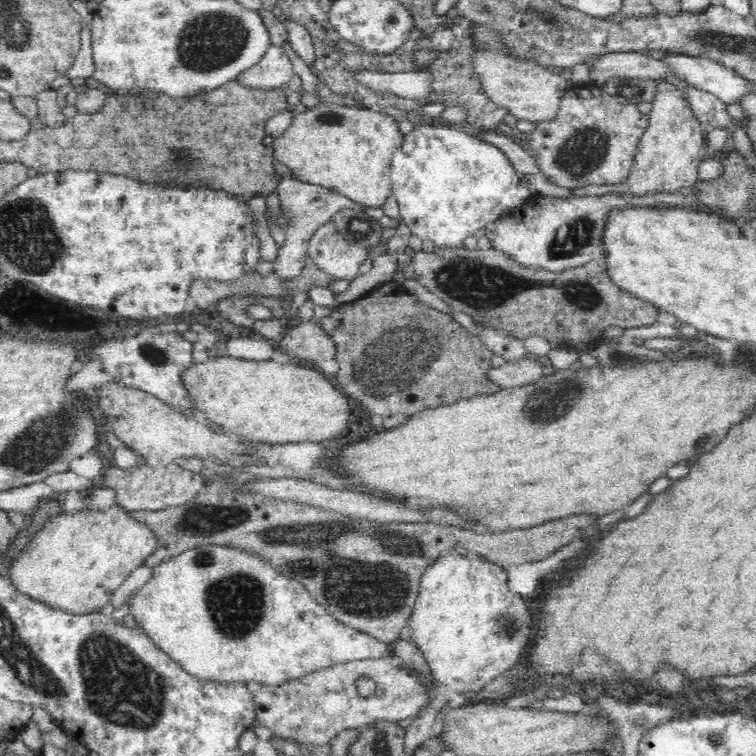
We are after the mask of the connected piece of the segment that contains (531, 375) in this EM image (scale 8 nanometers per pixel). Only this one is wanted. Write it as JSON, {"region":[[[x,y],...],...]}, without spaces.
{"region":[[[531,356],[522,362],[508,362],[504,366],[487,369],[486,376],[500,389],[522,388],[543,378],[542,366],[537,358]]]}

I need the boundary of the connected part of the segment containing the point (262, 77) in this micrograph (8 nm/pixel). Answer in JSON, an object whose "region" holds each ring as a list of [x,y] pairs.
{"region":[[[271,45],[254,66],[237,77],[237,82],[254,89],[277,89],[292,80],[295,76],[293,68],[286,50]]]}

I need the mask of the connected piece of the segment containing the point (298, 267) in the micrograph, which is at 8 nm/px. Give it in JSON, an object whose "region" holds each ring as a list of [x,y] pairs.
{"region":[[[289,174],[281,175],[277,191],[281,202],[281,208],[286,211],[286,217],[290,219],[290,222],[288,222],[288,230],[286,230],[285,245],[283,246],[283,249],[278,250],[278,262],[274,264],[274,270],[284,277],[295,277],[298,273],[302,272],[302,269],[306,265],[306,258],[309,256],[309,245],[314,231],[318,230],[320,226],[332,219],[334,214],[338,214],[338,212],[342,212],[342,210],[346,210],[346,208],[349,208],[350,210],[362,210],[363,204],[358,204],[341,194],[330,192],[327,188],[322,188],[320,185],[300,182]]]}

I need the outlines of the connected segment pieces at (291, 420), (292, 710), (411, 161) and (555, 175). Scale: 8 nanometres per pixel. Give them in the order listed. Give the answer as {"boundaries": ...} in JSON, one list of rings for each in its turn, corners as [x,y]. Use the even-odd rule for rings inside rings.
{"boundaries":[[[[231,356],[210,357],[187,366],[181,372],[181,385],[191,400],[191,407],[184,414],[203,414],[207,424],[217,424],[222,432],[246,441],[272,444],[322,442],[334,438],[344,430],[344,426],[348,426],[348,402],[344,393],[335,389],[323,373],[304,363],[292,361],[280,364],[270,359],[246,361]]],[[[364,659],[341,662],[317,671],[302,678],[289,680],[280,686],[264,686],[258,682],[245,683],[252,695],[257,726],[272,732],[275,741],[292,740],[300,747],[324,746],[330,744],[342,730],[364,728],[372,722],[400,722],[412,718],[427,705],[428,691],[420,684],[419,676],[402,666],[394,667],[383,659]],[[358,680],[371,680],[375,684],[374,694],[364,697],[358,693]]],[[[418,123],[403,136],[402,146],[392,156],[391,181],[402,222],[416,238],[434,242],[435,248],[440,250],[463,248],[466,238],[479,236],[488,225],[506,217],[514,208],[524,206],[532,193],[520,185],[518,171],[500,148],[486,139],[442,124]]],[[[577,85],[562,97],[554,120],[537,122],[531,133],[524,134],[525,147],[536,156],[542,174],[558,186],[576,189],[588,185],[616,184],[625,181],[628,176],[648,122],[648,115],[641,114],[638,105],[620,103],[600,87],[583,88]]]]}

